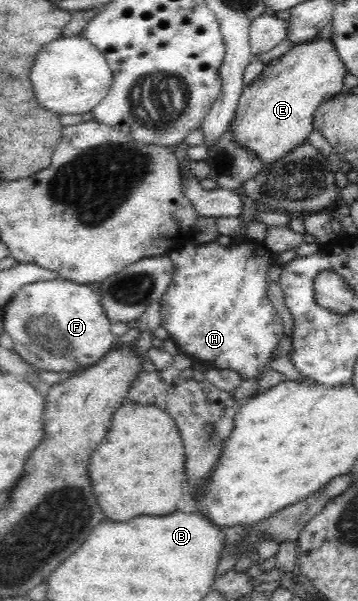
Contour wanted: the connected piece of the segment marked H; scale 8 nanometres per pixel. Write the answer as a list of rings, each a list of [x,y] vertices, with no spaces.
[[[190,239],[184,245],[171,250],[167,257],[175,267],[171,283],[159,302],[161,326],[179,348],[179,352],[192,358],[192,363],[207,365],[218,370],[235,370],[241,380],[259,378],[270,366],[278,342],[284,338],[282,318],[268,299],[268,268],[276,264],[274,253],[264,242],[246,240],[228,246],[217,242],[196,244]]]

